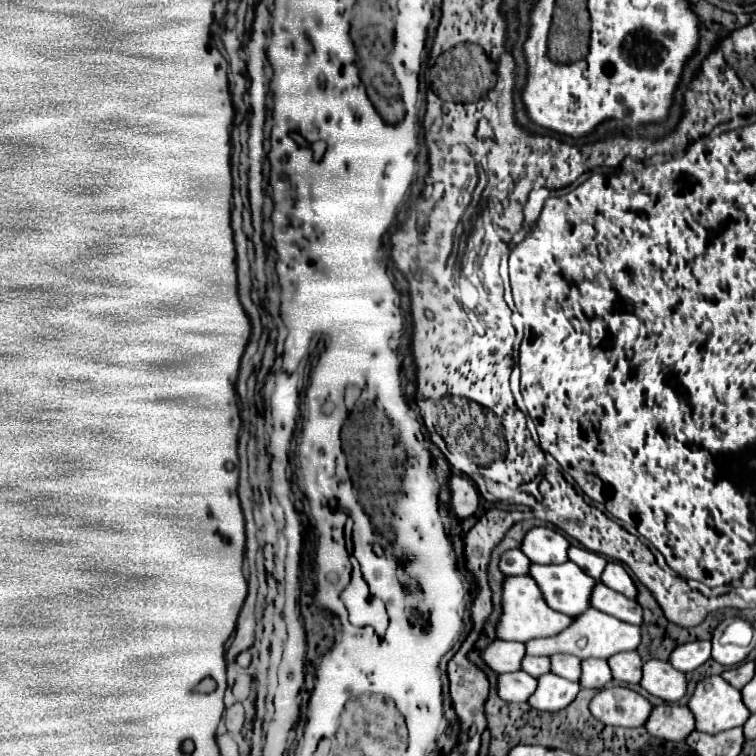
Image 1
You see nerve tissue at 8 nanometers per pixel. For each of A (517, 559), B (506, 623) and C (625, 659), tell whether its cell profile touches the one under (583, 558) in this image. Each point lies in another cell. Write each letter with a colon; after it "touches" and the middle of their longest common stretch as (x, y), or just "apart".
A: apart
B: apart
C: apart

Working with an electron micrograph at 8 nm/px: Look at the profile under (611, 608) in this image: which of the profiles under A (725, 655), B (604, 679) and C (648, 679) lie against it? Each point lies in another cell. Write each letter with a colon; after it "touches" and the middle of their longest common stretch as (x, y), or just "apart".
A: apart
B: apart
C: apart

